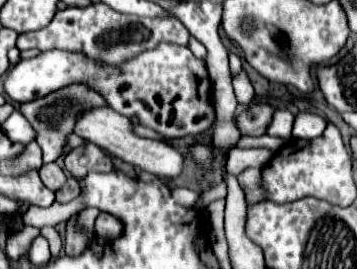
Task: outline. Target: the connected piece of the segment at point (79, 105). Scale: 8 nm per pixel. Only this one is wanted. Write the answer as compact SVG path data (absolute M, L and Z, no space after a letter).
M71 85L67 89L55 91L47 97L41 97L41 99L35 99L35 101L29 101L29 103L21 105L21 113L31 123L31 127L37 131L37 143L43 149L43 163L51 163L59 155L63 155L65 145L67 145L67 135L73 133L77 113L81 113L83 109L99 107L99 105L105 105L103 97L99 97L99 93L91 91L85 85Z

